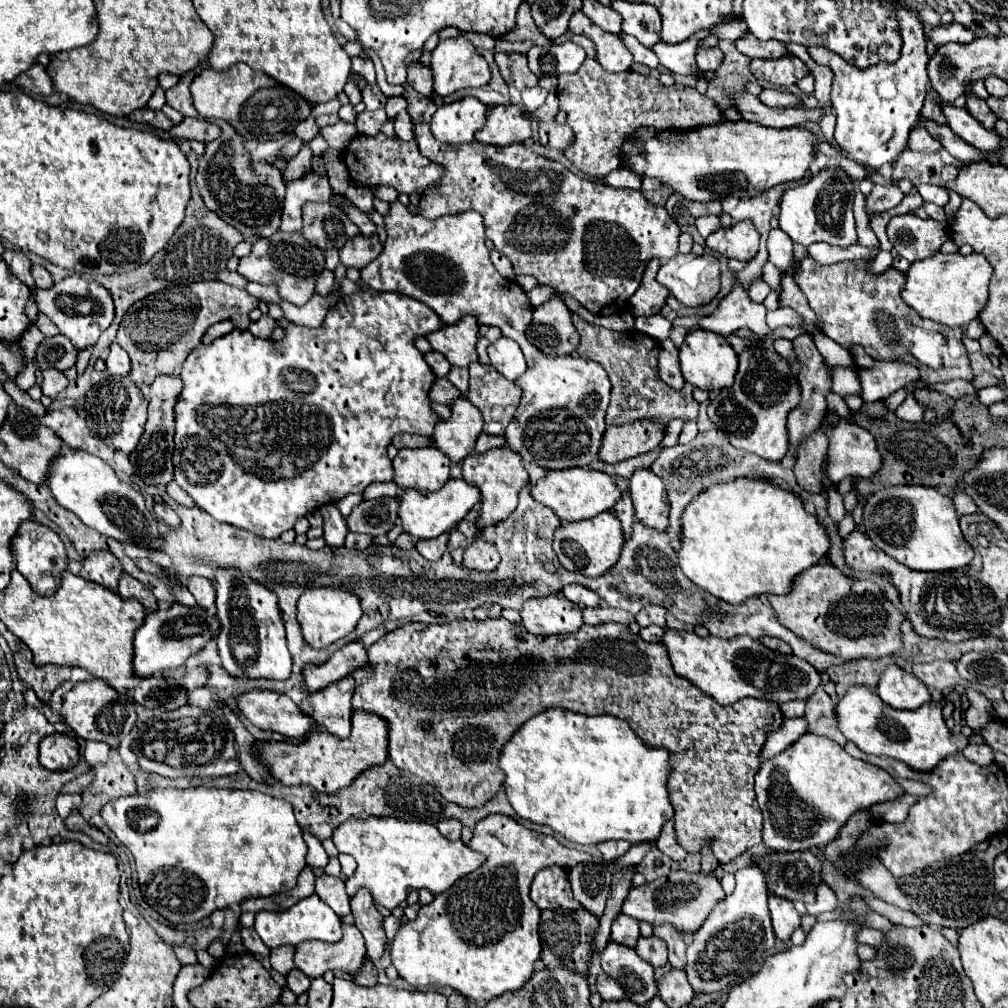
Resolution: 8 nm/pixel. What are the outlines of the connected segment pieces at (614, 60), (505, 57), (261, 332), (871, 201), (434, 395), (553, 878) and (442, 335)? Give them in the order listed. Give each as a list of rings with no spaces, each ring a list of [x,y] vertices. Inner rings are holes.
[[[581,11],[575,13],[575,17],[571,17],[569,27],[573,33],[581,33],[597,43],[597,61],[601,63],[603,69],[607,69],[611,73],[621,73],[621,71],[631,69],[633,55],[623,45],[619,35],[611,35],[611,33],[595,27],[595,23],[591,23]]]
[[[495,53],[495,63],[509,85],[515,85],[519,91],[537,85],[537,77],[527,67],[527,57],[523,53]]]
[[[261,315],[261,319],[255,321],[255,323],[251,323],[251,325],[247,327],[247,331],[253,333],[253,335],[257,335],[257,337],[269,337],[275,327],[277,327],[277,325],[275,325],[275,319],[271,319],[271,317],[267,317],[267,315]]]
[[[873,185],[873,191],[865,197],[865,213],[885,213],[903,201],[903,193],[897,185]]]
[[[445,377],[443,379],[437,379],[433,389],[431,389],[431,399],[435,403],[443,403],[443,405],[451,405],[457,397],[459,397],[459,389],[455,389]]]
[[[547,867],[539,871],[531,883],[531,899],[539,909],[567,909],[579,907],[571,893],[567,871],[563,867]]]
[[[465,315],[455,325],[445,325],[443,329],[427,335],[431,347],[443,353],[455,367],[469,367],[471,363],[479,361],[475,349],[477,339],[479,339],[479,325],[471,315]]]

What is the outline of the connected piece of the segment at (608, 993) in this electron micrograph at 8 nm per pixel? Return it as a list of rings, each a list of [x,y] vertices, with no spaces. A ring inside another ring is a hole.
[[[599,973],[597,975],[597,991],[601,993],[601,997],[605,1001],[617,1001],[617,999],[623,999],[625,997],[621,985],[613,977],[607,977],[605,973]]]

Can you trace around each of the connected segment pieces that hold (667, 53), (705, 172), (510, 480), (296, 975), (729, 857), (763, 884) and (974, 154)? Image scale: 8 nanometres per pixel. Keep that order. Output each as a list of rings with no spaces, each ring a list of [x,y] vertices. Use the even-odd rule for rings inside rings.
[[[701,29],[699,33],[693,33],[687,41],[681,41],[679,45],[667,45],[667,43],[659,41],[653,47],[653,51],[659,57],[661,65],[665,65],[667,69],[671,69],[673,73],[693,75],[697,43],[703,41],[703,39],[707,39],[709,35],[711,35],[711,29]]]
[[[725,121],[713,127],[673,133],[669,141],[663,135],[653,135],[639,141],[639,145],[643,153],[625,155],[623,167],[641,177],[657,177],[693,201],[713,201],[725,199],[733,191],[737,197],[753,197],[779,183],[803,179],[813,161],[817,137],[803,127],[773,129],[751,121]]]
[[[509,447],[491,449],[483,455],[469,455],[461,463],[461,467],[463,467],[463,479],[473,487],[479,487],[481,493],[479,531],[483,531],[489,525],[497,525],[497,521],[503,521],[507,515],[511,515],[517,507],[519,491],[529,483],[529,475],[527,469],[523,467],[523,459],[519,459],[519,453],[511,451]]]
[[[293,969],[289,975],[287,975],[287,987],[295,993],[295,995],[301,995],[309,989],[311,985],[311,979],[305,975],[305,973],[299,973],[299,969]]]
[[[505,617],[499,619],[489,619],[489,621],[475,621],[475,619],[455,619],[451,623],[443,625],[425,625],[423,629],[417,629],[413,623],[407,623],[395,631],[389,631],[385,637],[381,637],[377,643],[369,647],[369,667],[367,669],[357,669],[353,671],[355,677],[355,697],[353,697],[353,707],[357,711],[367,711],[381,715],[383,719],[389,721],[389,759],[403,771],[409,771],[411,775],[421,777],[425,783],[435,787],[447,801],[453,801],[461,807],[483,807],[487,801],[491,801],[497,791],[503,785],[503,771],[499,771],[499,753],[503,745],[513,737],[513,733],[533,715],[551,709],[551,707],[561,707],[567,711],[583,713],[583,715],[615,715],[623,721],[629,723],[629,727],[649,745],[653,747],[667,747],[671,751],[671,779],[669,779],[669,791],[671,791],[671,803],[675,809],[675,839],[677,843],[687,851],[687,853],[699,853],[703,847],[705,839],[713,837],[713,853],[721,863],[729,863],[743,855],[749,847],[761,843],[761,827],[763,827],[763,817],[761,809],[755,801],[755,791],[753,791],[753,775],[759,771],[759,753],[761,747],[765,745],[765,739],[771,731],[777,731],[783,723],[783,715],[779,707],[773,707],[771,701],[761,701],[761,699],[741,699],[733,705],[719,705],[715,699],[705,695],[703,691],[695,689],[695,685],[683,677],[679,677],[673,671],[673,665],[667,657],[667,649],[663,649],[663,643],[647,643],[639,635],[629,633],[631,629],[621,623],[601,623],[601,625],[583,625],[577,633],[569,635],[551,635],[551,637],[535,637],[523,629],[519,623],[511,623]],[[423,721],[431,721],[433,729],[427,731],[423,729]]]
[[[751,865],[735,871],[735,881],[735,891],[727,895],[725,901],[717,903],[703,927],[693,935],[693,943],[687,947],[685,973],[695,991],[717,993],[725,989],[729,983],[735,983],[735,979],[745,975],[755,963],[759,963],[775,945],[777,937],[773,933],[767,909],[769,891],[765,873]]]
[[[919,117],[919,125],[925,127],[935,139],[941,141],[941,145],[957,159],[969,163],[973,159],[983,159],[985,155],[977,149],[973,149],[969,143],[965,143],[961,137],[957,137],[949,125],[935,125],[935,121],[923,121],[923,117]]]

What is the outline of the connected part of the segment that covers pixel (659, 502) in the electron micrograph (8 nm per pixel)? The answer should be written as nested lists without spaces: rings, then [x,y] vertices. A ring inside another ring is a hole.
[[[637,469],[629,483],[629,495],[635,505],[639,523],[667,531],[669,529],[669,499],[663,481],[651,469]]]

